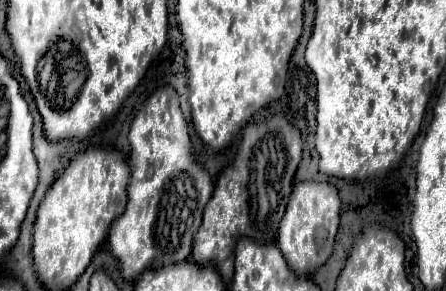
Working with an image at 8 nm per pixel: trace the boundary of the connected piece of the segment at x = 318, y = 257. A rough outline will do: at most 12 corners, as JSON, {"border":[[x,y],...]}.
{"border":[[295,183],[277,247],[299,275],[333,253],[341,199]]}

